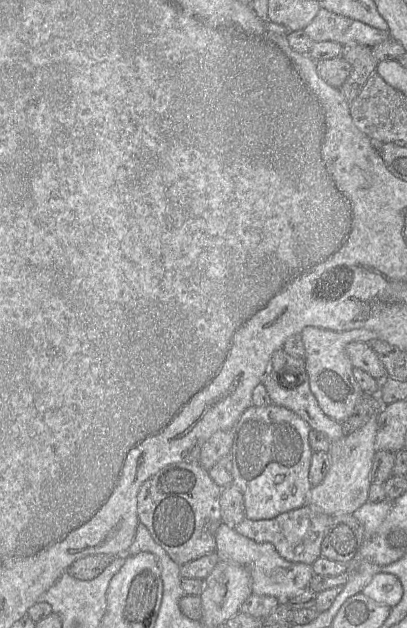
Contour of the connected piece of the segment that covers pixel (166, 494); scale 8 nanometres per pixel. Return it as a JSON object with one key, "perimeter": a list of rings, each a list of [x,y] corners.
{"perimeter":[[[199,462],[173,463],[162,468],[146,480],[137,494],[139,522],[149,530],[158,543],[179,566],[216,551],[216,533],[222,523],[220,499],[222,488],[218,486]]]}

